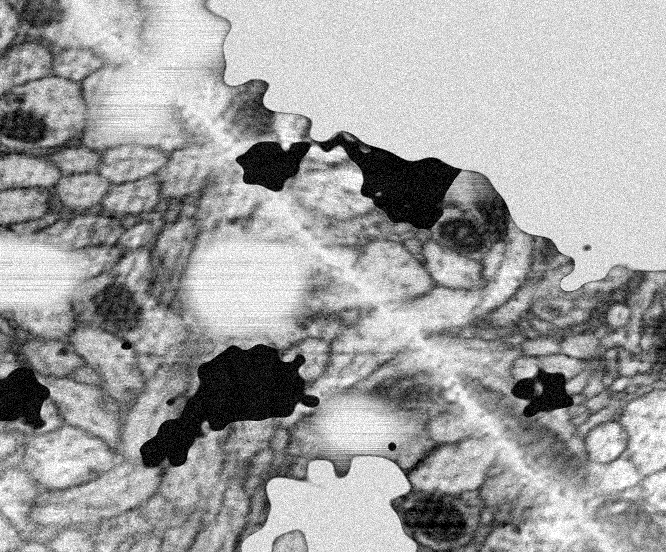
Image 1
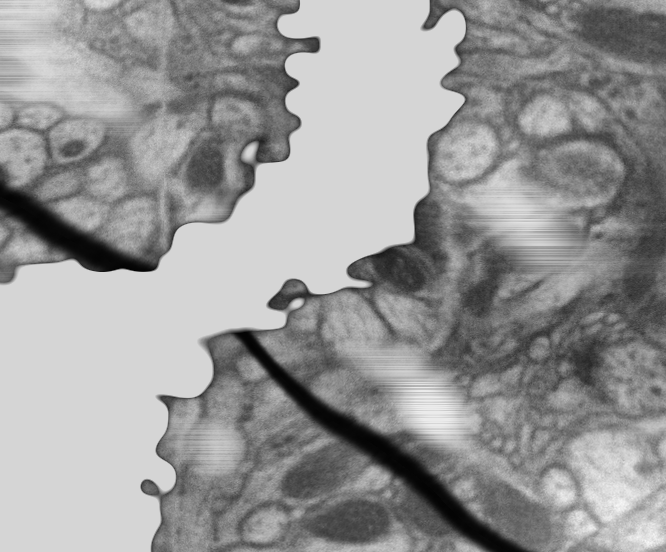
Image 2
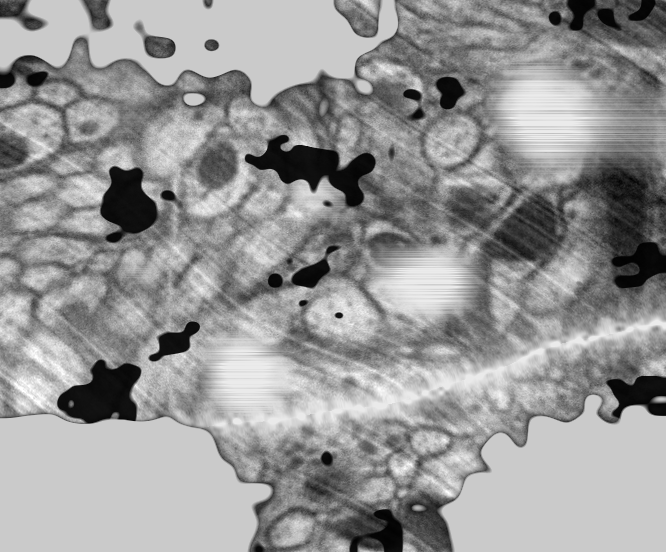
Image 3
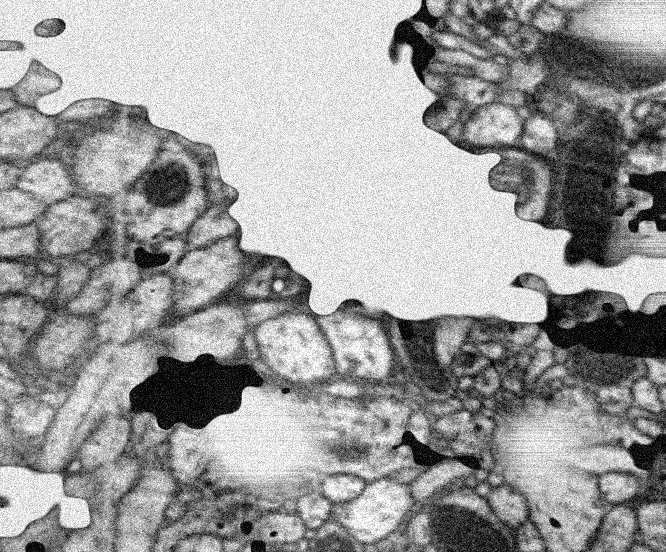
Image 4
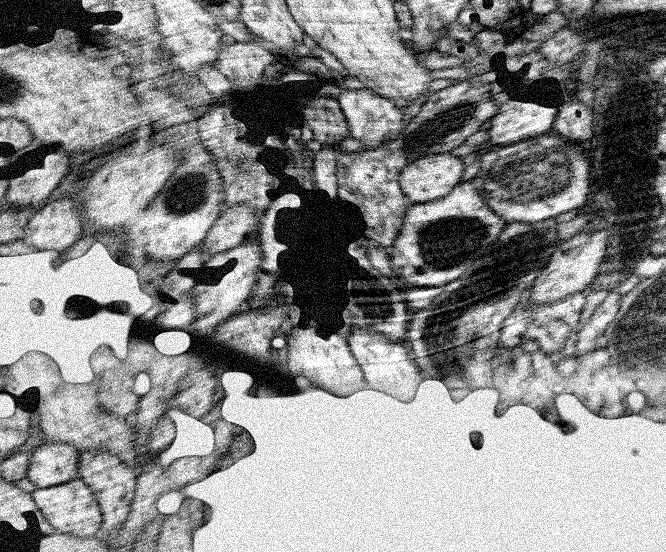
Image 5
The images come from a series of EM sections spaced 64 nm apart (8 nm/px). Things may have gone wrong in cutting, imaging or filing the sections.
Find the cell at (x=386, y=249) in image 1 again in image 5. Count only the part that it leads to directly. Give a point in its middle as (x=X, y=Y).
(x=326, y=371)

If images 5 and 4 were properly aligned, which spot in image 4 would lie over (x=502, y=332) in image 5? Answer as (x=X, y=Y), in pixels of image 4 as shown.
(x=470, y=328)

